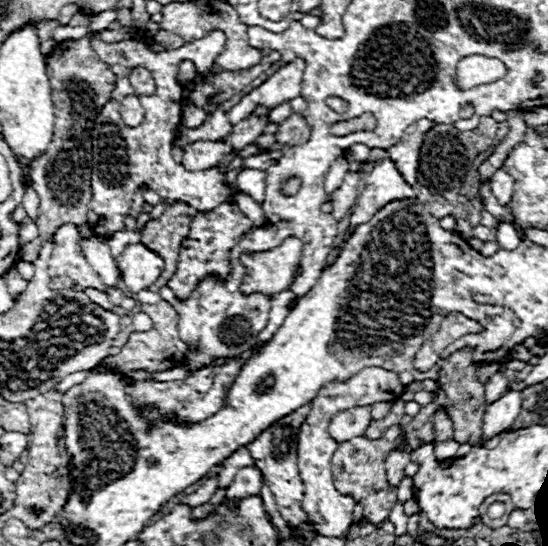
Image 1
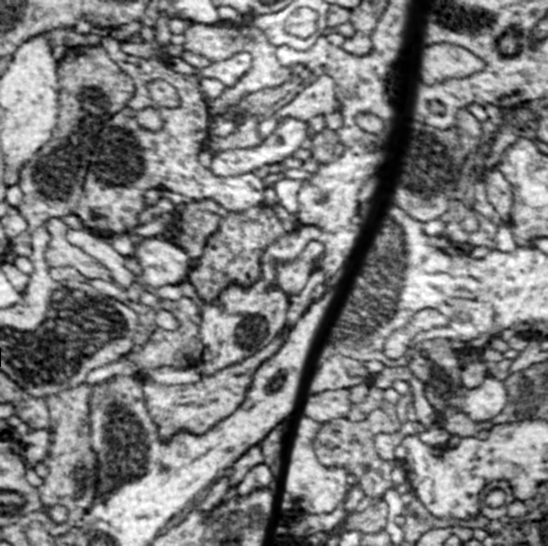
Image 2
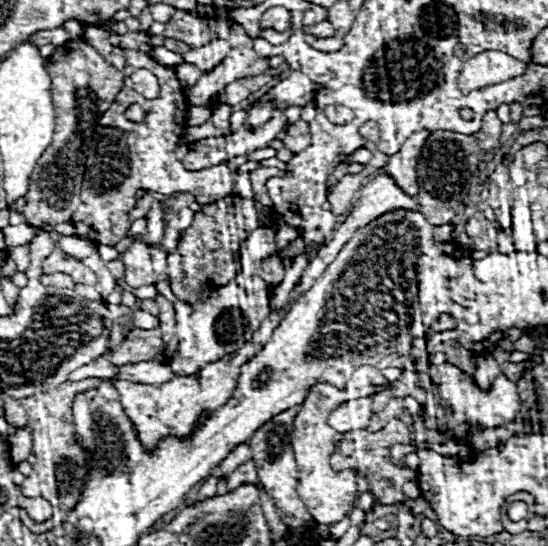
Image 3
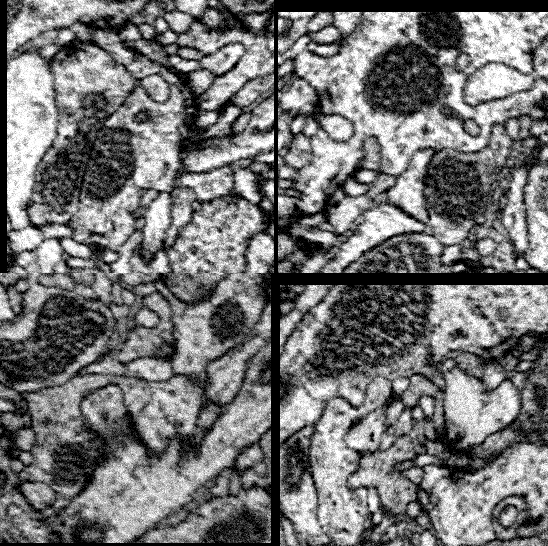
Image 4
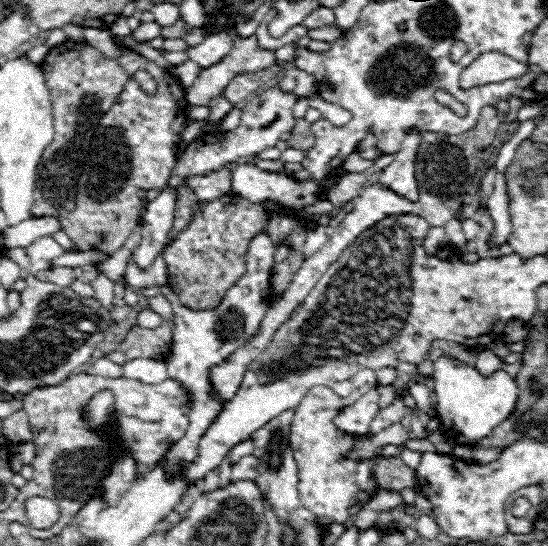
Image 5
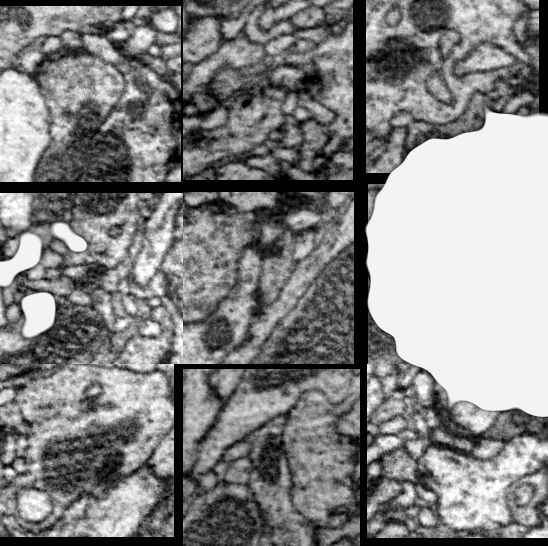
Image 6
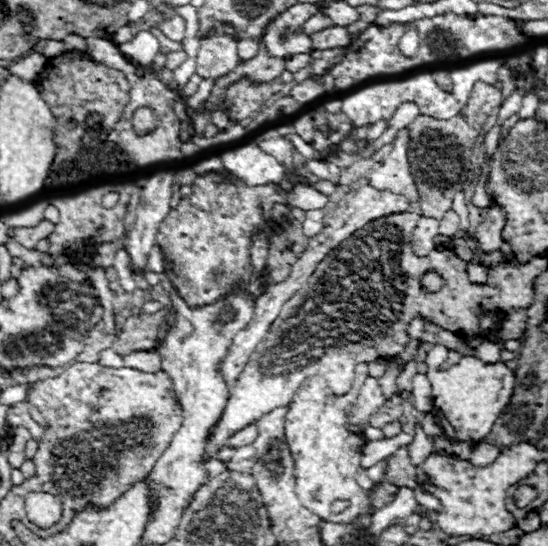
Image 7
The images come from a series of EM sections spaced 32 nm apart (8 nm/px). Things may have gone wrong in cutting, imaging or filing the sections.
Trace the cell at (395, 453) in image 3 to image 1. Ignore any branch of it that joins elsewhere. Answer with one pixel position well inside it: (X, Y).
(397, 463)

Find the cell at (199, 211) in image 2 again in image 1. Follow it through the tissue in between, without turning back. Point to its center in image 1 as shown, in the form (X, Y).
(164, 237)

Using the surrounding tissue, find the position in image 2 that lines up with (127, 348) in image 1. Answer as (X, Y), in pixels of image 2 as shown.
(149, 347)

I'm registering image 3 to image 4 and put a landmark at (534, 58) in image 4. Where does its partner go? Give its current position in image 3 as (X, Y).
(530, 46)

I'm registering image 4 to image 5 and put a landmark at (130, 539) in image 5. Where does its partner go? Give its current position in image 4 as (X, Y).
(135, 531)

